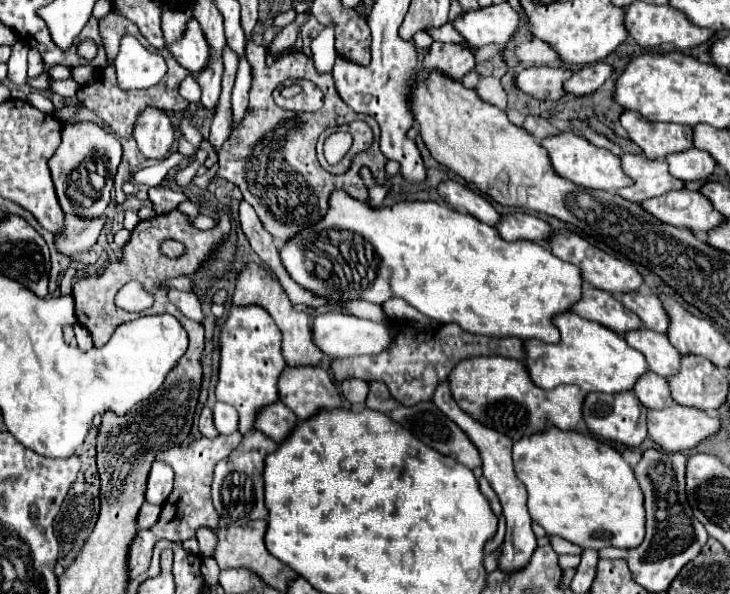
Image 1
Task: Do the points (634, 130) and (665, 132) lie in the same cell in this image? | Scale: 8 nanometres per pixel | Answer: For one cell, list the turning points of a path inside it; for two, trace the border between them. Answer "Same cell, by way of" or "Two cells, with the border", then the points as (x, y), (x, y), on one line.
Same cell, by way of (649, 137)

